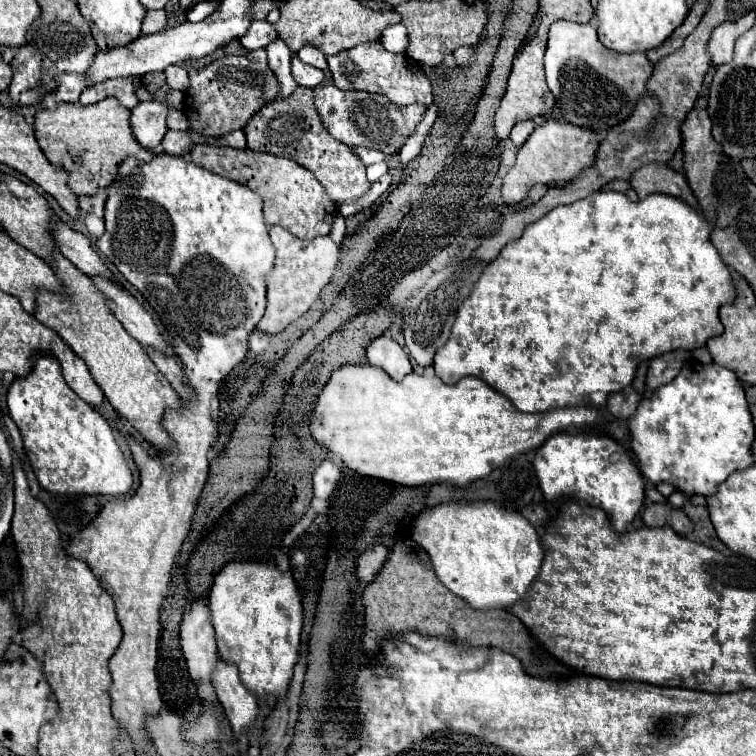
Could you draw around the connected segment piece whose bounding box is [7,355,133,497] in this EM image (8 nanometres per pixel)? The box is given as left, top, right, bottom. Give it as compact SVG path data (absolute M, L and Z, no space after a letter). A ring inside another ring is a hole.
M41 355L27 377L13 381L7 407L21 431L33 473L45 491L115 497L131 489L133 475L109 423L69 389L55 357Z

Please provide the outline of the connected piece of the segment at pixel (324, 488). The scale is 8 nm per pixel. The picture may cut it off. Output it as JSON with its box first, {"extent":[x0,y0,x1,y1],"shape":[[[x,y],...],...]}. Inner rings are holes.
{"extent":[313,461,341,499],"shape":[[[323,461],[313,473],[313,493],[315,493],[315,497],[329,499],[329,495],[333,493],[339,477],[341,477],[341,469],[331,461]]]}

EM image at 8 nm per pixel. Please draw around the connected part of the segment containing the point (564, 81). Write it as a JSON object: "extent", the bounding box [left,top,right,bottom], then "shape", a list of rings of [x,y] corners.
{"extent":[545,21,651,131],"shape":[[[557,21],[549,29],[545,53],[547,85],[561,109],[561,115],[571,125],[607,131],[623,123],[635,109],[635,103],[647,95],[645,85],[651,73],[651,61],[645,53],[623,55],[603,47],[597,29],[591,23],[581,25],[573,21]]]}

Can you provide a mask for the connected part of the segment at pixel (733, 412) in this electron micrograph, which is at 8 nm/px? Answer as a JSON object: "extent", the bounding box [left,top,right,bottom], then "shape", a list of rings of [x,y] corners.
{"extent":[629,363,755,497],"shape":[[[687,363],[671,383],[657,387],[649,399],[639,403],[635,415],[629,419],[629,431],[631,451],[637,459],[641,475],[653,485],[671,483],[687,497],[713,495],[715,489],[719,489],[719,483],[723,483],[733,471],[747,469],[753,463],[751,443],[755,439],[755,427],[745,401],[745,391],[737,375],[717,363]]]}

